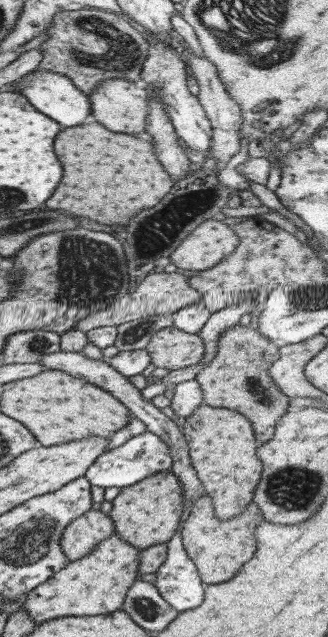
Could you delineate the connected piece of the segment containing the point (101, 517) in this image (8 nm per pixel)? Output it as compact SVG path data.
M90 508L63 529L59 539L61 552L68 561L77 561L89 556L103 539L111 537L114 532L114 525L108 514Z

